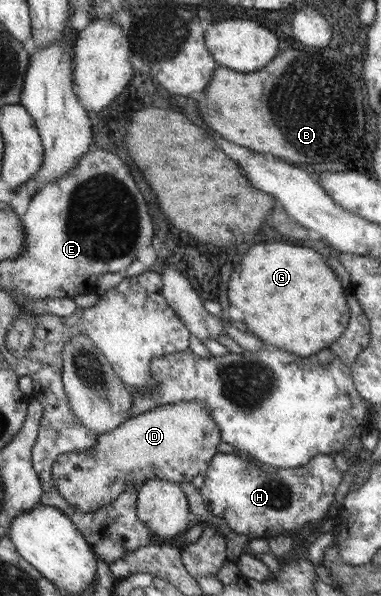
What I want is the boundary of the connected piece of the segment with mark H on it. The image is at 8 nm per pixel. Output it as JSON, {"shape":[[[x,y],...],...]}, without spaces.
{"shape":[[[217,451],[204,474],[200,493],[207,508],[223,518],[233,532],[268,538],[315,523],[321,520],[321,514],[325,518],[339,484],[341,474],[335,468],[333,455],[318,454],[304,467],[275,468],[275,472],[269,472],[238,455]]]}

